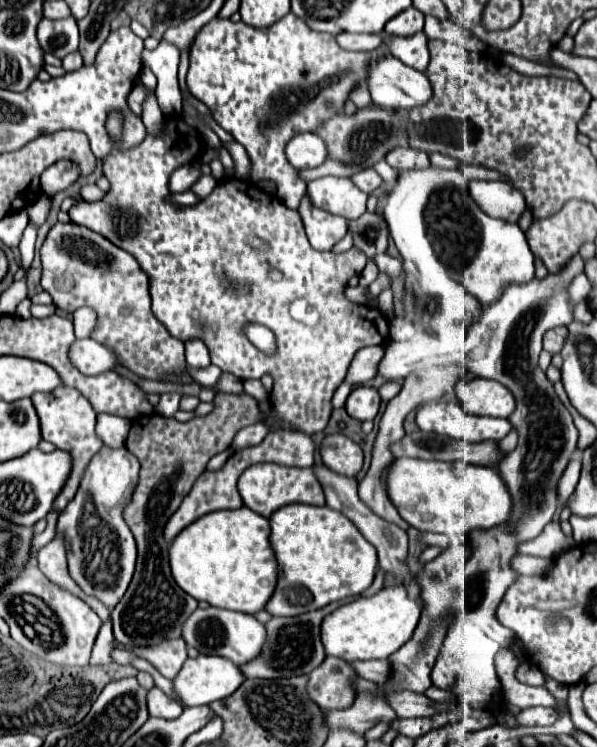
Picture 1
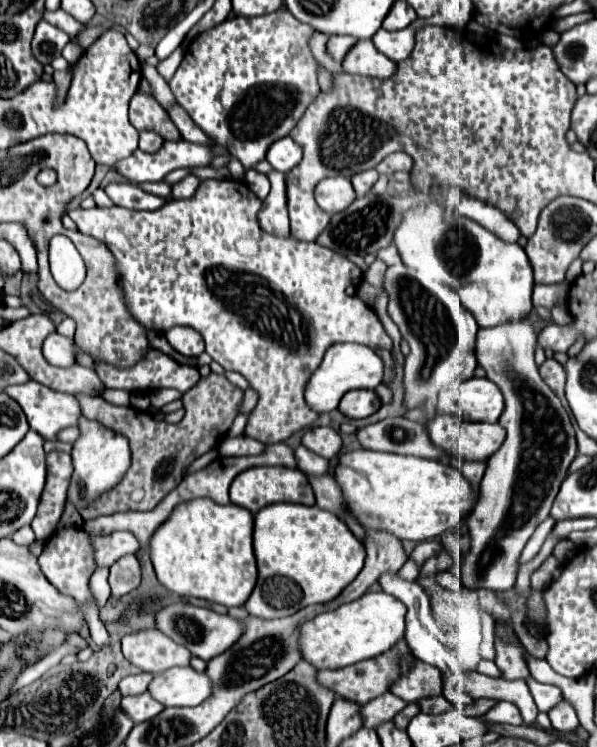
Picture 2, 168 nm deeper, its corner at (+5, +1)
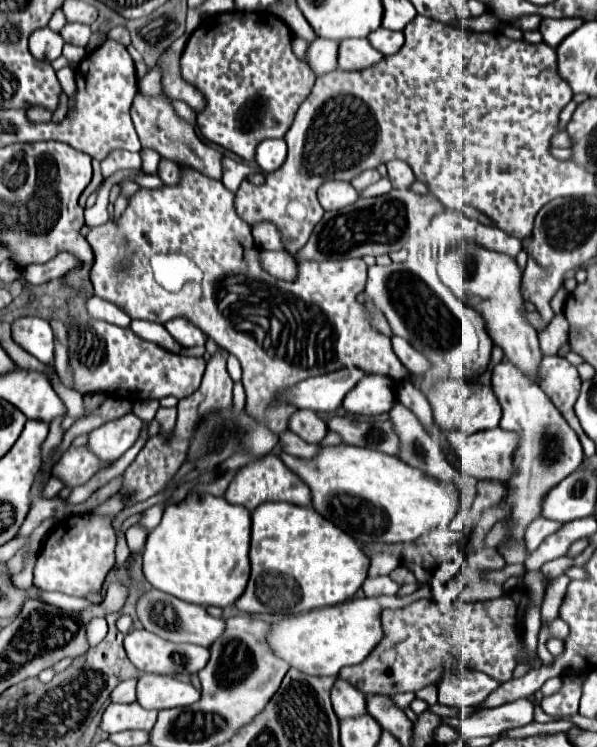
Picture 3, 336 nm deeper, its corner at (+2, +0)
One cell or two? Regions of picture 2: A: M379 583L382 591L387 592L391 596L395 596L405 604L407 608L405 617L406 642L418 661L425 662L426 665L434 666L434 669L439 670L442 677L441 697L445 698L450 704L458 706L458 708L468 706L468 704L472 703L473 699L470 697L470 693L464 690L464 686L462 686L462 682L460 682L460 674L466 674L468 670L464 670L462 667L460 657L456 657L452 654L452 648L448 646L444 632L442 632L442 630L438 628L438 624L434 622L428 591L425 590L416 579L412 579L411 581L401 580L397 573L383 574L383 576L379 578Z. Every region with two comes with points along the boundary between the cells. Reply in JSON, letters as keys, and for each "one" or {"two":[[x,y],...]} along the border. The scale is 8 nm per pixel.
{"A":"one"}

